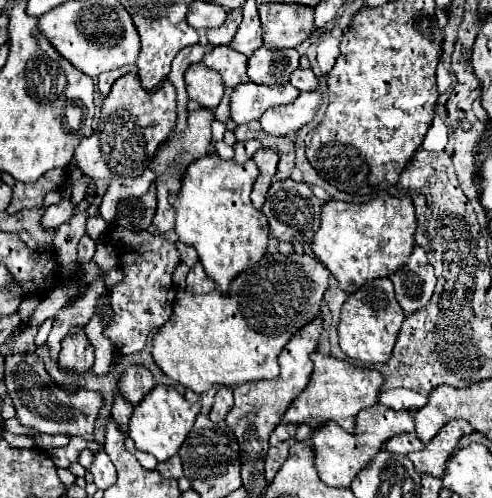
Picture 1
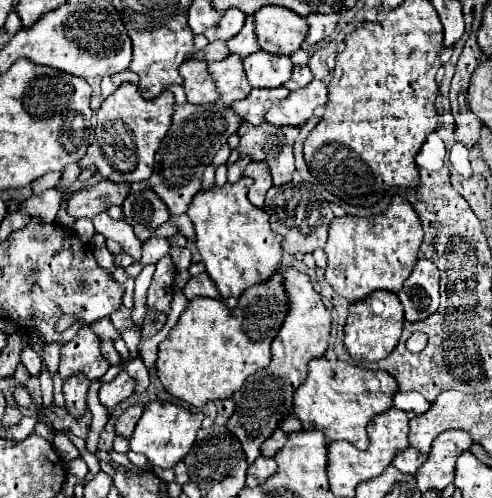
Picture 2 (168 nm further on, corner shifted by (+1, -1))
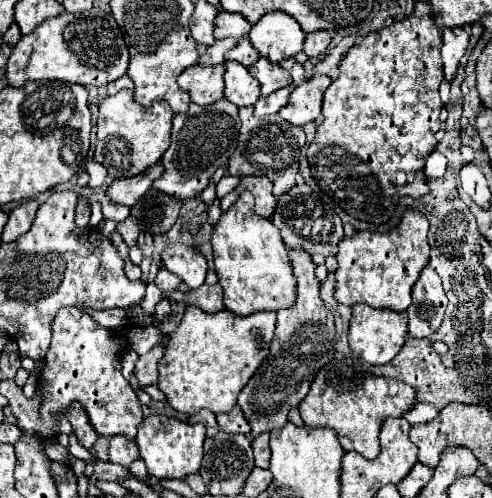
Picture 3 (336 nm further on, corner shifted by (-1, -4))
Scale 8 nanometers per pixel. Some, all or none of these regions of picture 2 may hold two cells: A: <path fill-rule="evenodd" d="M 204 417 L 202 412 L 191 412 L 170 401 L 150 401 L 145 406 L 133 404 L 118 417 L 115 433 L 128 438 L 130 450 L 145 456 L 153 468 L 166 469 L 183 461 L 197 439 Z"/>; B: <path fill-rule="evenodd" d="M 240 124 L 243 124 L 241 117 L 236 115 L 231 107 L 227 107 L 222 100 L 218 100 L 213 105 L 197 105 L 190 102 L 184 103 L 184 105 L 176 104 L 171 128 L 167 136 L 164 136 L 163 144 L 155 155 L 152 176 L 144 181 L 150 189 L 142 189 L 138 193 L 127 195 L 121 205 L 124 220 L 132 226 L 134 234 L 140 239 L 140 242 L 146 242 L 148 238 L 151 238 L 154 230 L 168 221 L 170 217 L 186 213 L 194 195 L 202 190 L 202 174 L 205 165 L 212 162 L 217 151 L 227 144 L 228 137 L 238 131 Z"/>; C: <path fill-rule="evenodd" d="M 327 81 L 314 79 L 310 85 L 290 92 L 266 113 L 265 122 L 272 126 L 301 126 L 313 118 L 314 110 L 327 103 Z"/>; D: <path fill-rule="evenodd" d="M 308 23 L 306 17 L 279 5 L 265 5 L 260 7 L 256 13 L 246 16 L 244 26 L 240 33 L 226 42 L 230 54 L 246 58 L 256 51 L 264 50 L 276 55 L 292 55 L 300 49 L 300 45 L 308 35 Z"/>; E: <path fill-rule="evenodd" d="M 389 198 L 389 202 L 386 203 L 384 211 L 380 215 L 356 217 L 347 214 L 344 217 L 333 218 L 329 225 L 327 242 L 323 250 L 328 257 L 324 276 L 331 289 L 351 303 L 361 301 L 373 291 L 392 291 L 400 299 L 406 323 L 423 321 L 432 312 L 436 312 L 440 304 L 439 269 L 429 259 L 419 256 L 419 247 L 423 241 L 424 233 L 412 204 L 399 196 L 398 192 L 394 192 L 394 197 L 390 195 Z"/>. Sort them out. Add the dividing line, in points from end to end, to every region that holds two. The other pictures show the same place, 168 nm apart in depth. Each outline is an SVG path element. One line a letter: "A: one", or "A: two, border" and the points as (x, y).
A: two, border (145, 406), (136, 422), (129, 438)
B: two, border (151, 188), (166, 206), (171, 216)
C: one
D: two, border (253, 14), (254, 30), (260, 49)
E: two, border (420, 257), (401, 284), (397, 294)

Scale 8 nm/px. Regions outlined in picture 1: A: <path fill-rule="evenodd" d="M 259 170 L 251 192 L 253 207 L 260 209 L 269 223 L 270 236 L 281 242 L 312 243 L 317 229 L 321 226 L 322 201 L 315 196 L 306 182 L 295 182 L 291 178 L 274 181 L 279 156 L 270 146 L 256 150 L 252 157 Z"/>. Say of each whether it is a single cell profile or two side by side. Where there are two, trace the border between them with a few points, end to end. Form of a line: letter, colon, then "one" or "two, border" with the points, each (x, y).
A: two, border (273, 180), (266, 191), (262, 206), (259, 208)

